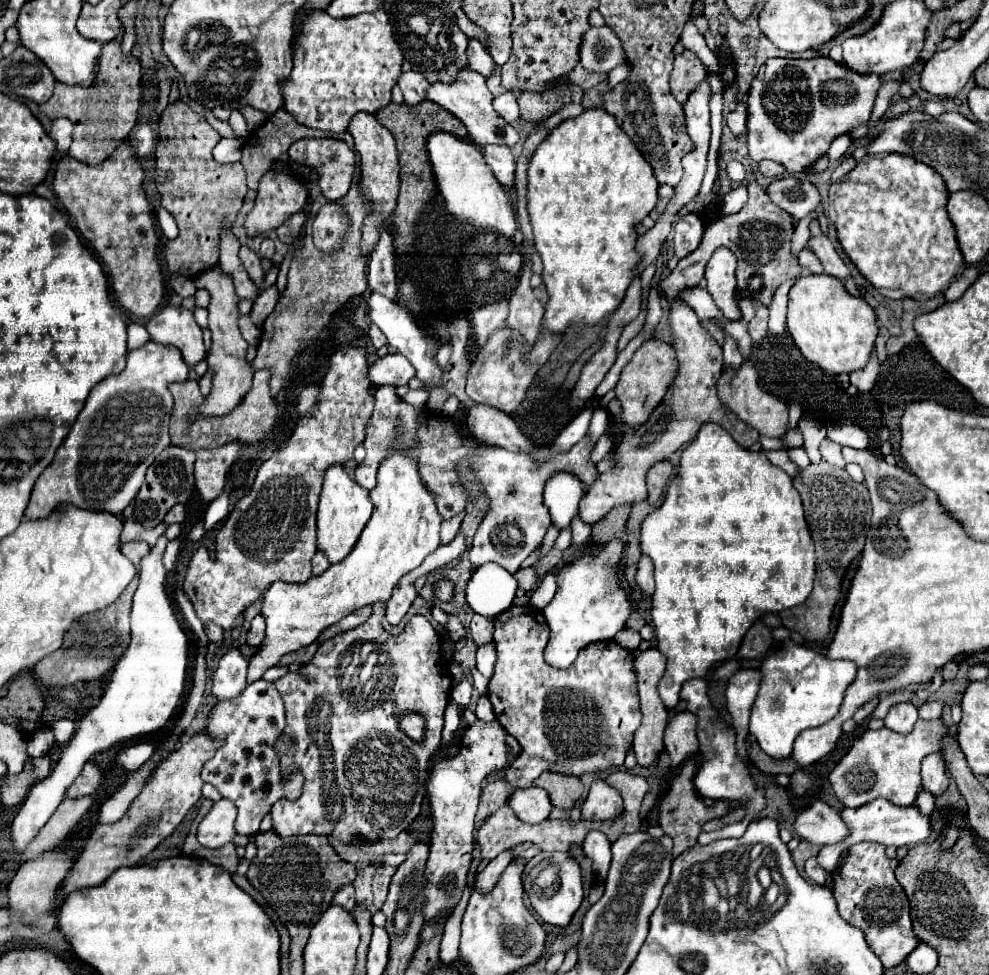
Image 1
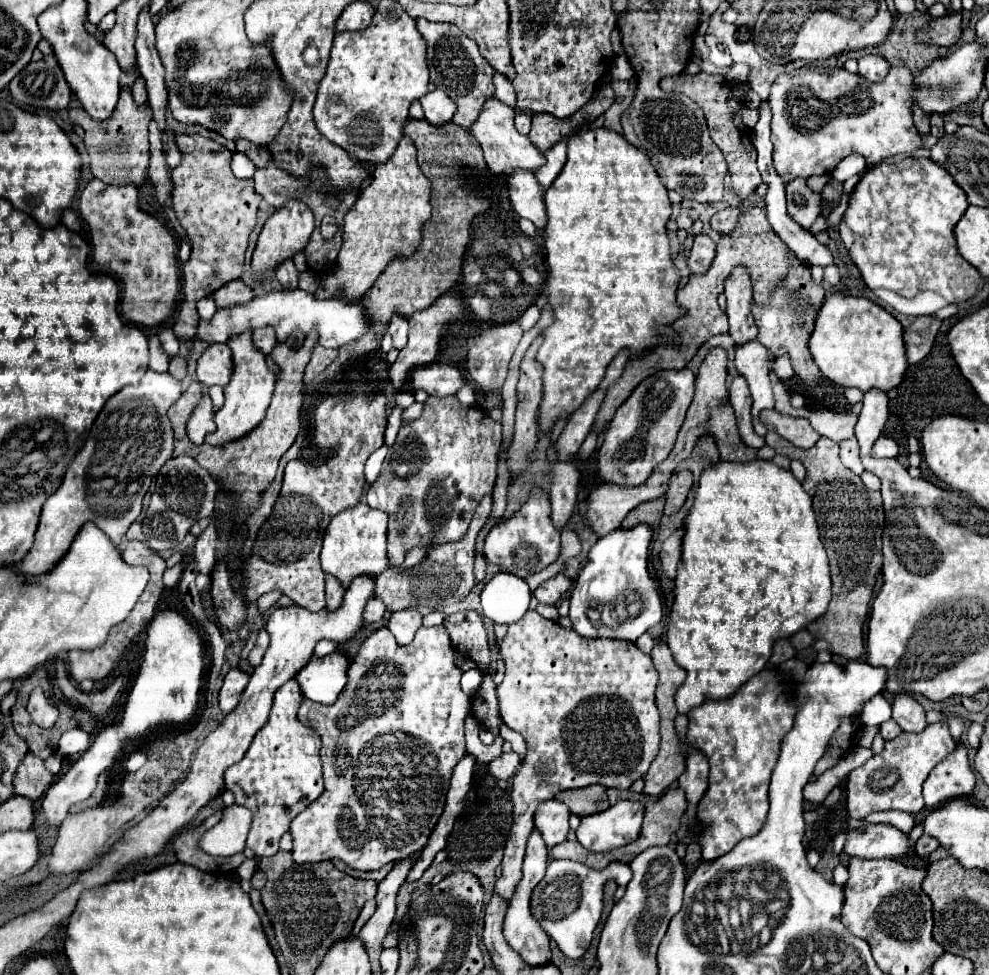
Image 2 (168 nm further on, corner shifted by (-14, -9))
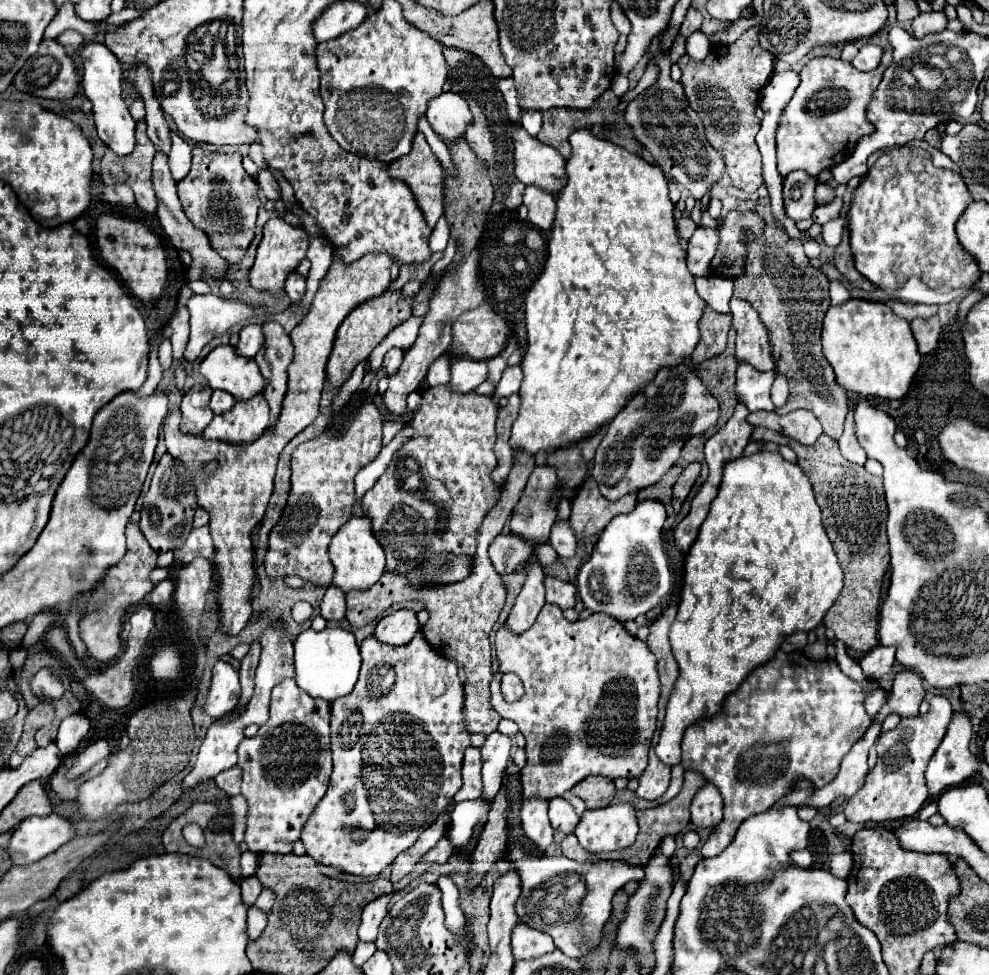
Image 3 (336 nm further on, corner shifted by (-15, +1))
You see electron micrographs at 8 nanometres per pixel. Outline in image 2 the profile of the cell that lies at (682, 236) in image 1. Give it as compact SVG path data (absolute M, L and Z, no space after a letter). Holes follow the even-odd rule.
M700 233L694 237L694 245L690 249L690 259L688 259L688 269L692 273L706 273L712 259L716 255L716 245L714 241L706 235Z

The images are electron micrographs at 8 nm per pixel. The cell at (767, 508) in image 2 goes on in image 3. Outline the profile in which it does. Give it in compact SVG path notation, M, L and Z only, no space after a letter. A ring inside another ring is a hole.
M759 451L759 453L751 455L751 457L739 457L739 459L731 461L731 463L727 463L725 471L723 471L723 483L719 487L719 495L711 503L711 511L709 511L705 523L701 525L699 537L691 545L689 555L685 559L685 581L683 581L683 591L681 591L681 603L679 603L677 617L675 617L675 621L671 625L671 631L669 631L673 657L677 659L677 665L679 665L679 677L677 677L675 689L671 693L671 699L667 703L667 715L665 715L661 739L659 739L657 747L655 747L655 755L669 767L681 763L681 743L685 729L689 725L701 721L701 719L709 719L709 717L717 715L723 709L723 703L725 703L727 695L735 693L739 689L739 685L747 679L747 675L753 669L757 669L757 667L765 665L767 661L771 661L787 635L797 633L797 631L815 629L823 621L823 615L829 611L829 607L839 597L841 587L843 587L843 571L841 571L841 567L837 563L835 549L833 549L833 545L831 545L831 541L829 541L829 537L827 537L827 533L825 533L825 529L821 525L821 509L815 503L811 483L801 473L801 469L795 463L785 461L779 453L763 453L763 451Z

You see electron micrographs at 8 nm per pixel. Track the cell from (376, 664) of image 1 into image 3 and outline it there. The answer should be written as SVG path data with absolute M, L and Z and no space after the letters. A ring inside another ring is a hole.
M421 631L413 637L411 645L405 647L391 647L385 643L379 643L375 637L367 637L361 647L361 675L359 681L355 683L355 689L345 695L339 697L331 703L331 751L333 751L333 773L331 773L331 781L329 781L329 789L325 793L325 797L319 801L319 805L315 807L313 815L309 817L309 821L303 827L301 833L301 841L307 849L307 855L311 855L317 863L323 865L331 865L341 873L349 873L349 875L363 875L363 877L371 877L371 875L379 875L387 865L391 865L395 861L395 857L399 853L403 853L405 849L409 849L417 837L421 835L421 831L425 827L429 827L439 813L443 813L447 809L447 805L451 803L453 795L461 789L463 781L461 781L461 765L463 765L463 753L469 747L469 733L463 727L463 685L459 683L457 677L457 665L449 659L445 659L443 655L435 653L429 643L423 639Z

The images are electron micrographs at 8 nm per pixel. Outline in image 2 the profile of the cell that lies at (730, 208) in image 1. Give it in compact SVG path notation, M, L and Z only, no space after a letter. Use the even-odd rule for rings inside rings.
M726 207L726 209L718 211L712 217L710 225L712 225L712 229L716 229L720 233L726 233L726 231L732 231L734 225L738 225L738 217L740 215L742 215L742 209L740 207Z

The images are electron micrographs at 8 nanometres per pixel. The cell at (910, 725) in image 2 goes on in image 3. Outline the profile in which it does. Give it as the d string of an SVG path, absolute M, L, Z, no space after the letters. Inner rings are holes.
M911 671L897 673L893 681L891 697L872 719L872 724L883 722L891 713L897 713L901 717L915 717L919 713L919 705L923 697L925 697L925 689L917 673L911 673Z

